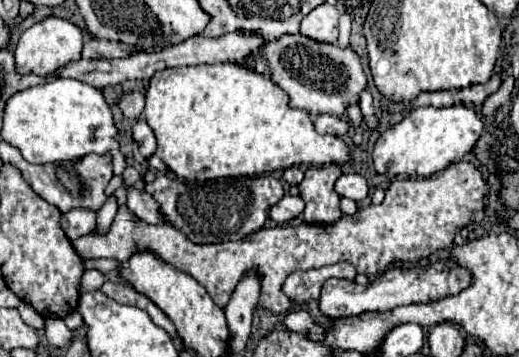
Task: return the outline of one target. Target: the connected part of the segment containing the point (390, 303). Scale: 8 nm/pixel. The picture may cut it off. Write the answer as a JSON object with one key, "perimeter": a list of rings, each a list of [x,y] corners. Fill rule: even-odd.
{"perimeter":[[[442,261],[442,263],[430,265],[428,269],[394,267],[394,269],[388,269],[380,275],[376,275],[368,285],[358,285],[348,279],[328,279],[320,293],[320,311],[328,319],[352,317],[352,315],[360,315],[364,311],[390,311],[400,305],[436,301],[436,299],[454,295],[454,293],[466,289],[468,285],[470,285],[470,273],[452,261]]]}

